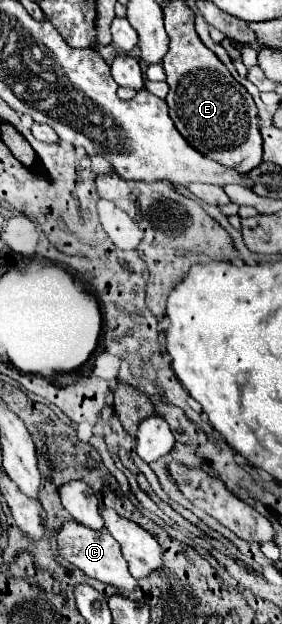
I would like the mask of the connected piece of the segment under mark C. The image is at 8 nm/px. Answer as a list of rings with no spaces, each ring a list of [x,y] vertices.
[[[65,523],[63,529],[57,535],[57,543],[59,543],[59,555],[63,559],[67,559],[69,563],[73,563],[75,567],[79,567],[83,573],[87,573],[89,577],[113,585],[119,591],[131,593],[137,589],[137,579],[129,573],[129,565],[125,563],[125,557],[121,555],[121,547],[119,543],[109,535],[109,531],[101,529],[101,531],[93,531],[89,527],[83,527],[79,523]]]

